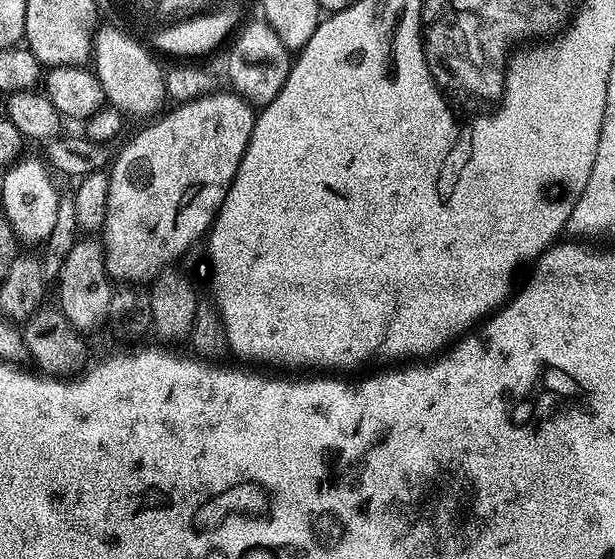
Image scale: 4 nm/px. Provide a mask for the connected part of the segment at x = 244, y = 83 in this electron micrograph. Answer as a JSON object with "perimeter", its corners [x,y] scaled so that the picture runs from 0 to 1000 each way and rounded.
{"perimeter":[[[418,34],[408,43],[395,41],[390,55],[379,66],[380,81],[376,82],[374,102],[367,107],[367,129],[374,134],[372,156],[385,170],[407,181],[408,188],[431,190],[449,175],[449,168],[455,168],[465,150],[475,93],[462,82],[462,75],[455,75],[449,54],[442,54],[442,47],[431,34]]]}

